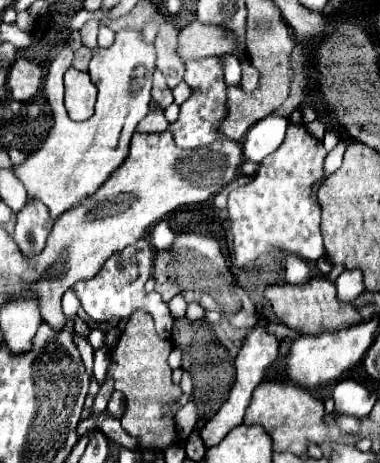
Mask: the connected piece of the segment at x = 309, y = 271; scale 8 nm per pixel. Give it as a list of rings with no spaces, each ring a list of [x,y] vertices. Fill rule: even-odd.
[[[288,255],[286,265],[284,265],[284,275],[286,275],[286,283],[304,285],[304,283],[308,283],[308,279],[312,279],[316,275],[316,267],[314,267],[314,263],[304,261],[298,255]]]

